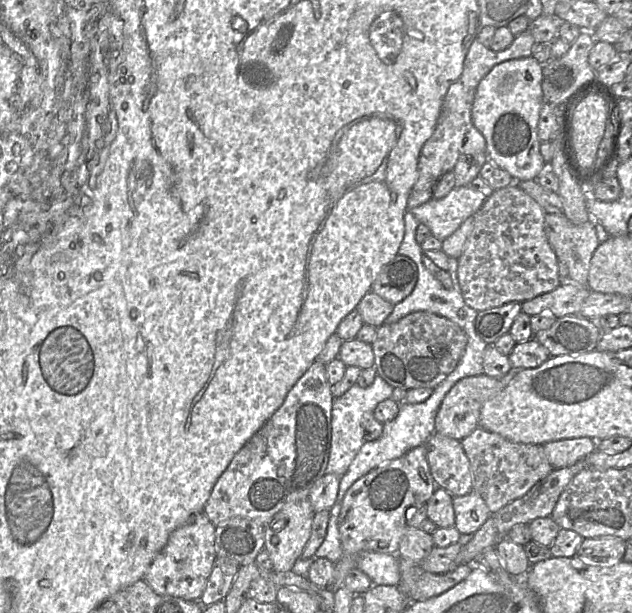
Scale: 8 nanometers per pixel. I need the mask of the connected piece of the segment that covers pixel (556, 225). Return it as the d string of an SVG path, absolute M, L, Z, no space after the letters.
M545 214L545 234L558 262L564 263L568 268L570 282L587 286L590 261L600 244L594 225L595 220L591 216L587 222L577 225L568 220L565 215Z

